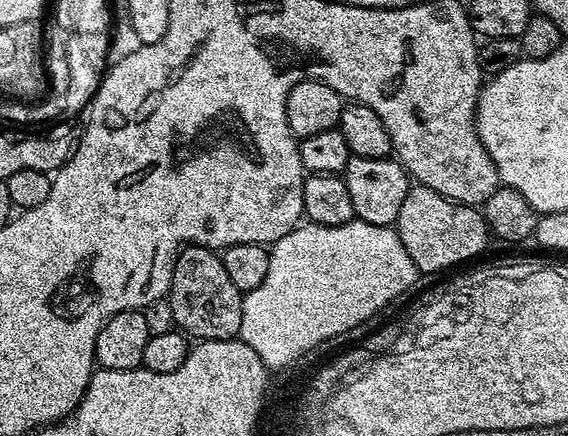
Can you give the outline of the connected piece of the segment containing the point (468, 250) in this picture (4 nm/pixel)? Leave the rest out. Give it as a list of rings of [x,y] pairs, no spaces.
[[[419,185],[409,186],[394,226],[402,245],[406,245],[406,253],[410,253],[410,261],[414,261],[420,273],[459,268],[464,265],[459,263],[482,254],[490,240],[488,223],[475,206],[456,203],[434,193],[434,189]]]

